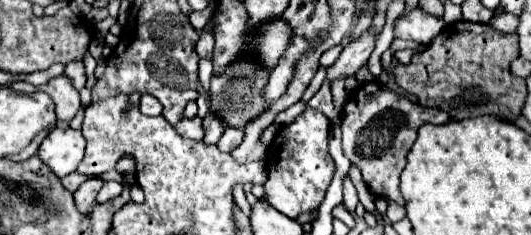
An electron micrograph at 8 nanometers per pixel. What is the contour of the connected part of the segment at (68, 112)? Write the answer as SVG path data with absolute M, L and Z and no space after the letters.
M63 74L63 88L57 86L57 80L51 80L49 84L41 86L39 90L47 92L53 102L55 102L55 112L60 120L67 120L71 122L73 116L77 114L77 110L81 108L81 102L79 102L79 92L71 86L69 78Z

